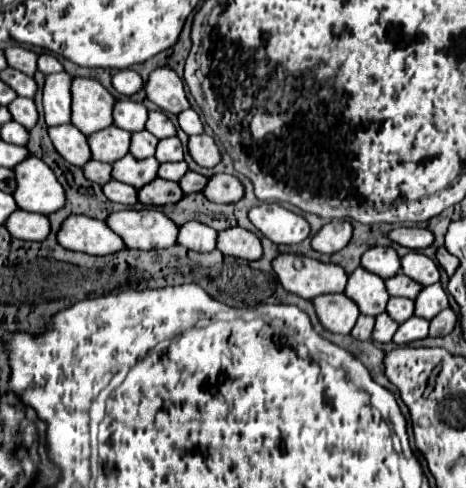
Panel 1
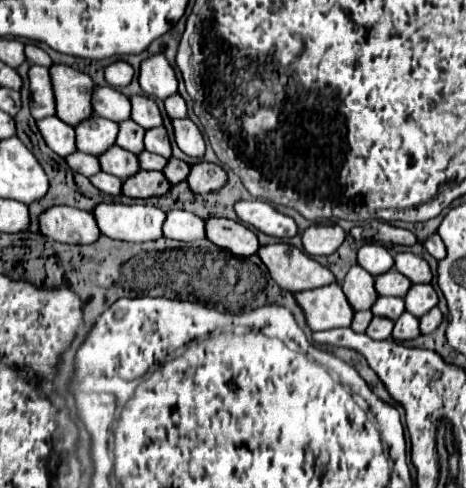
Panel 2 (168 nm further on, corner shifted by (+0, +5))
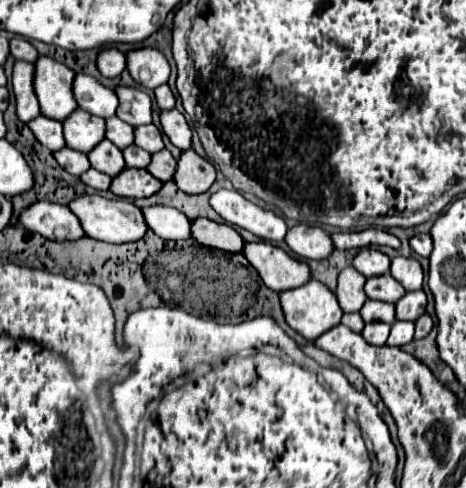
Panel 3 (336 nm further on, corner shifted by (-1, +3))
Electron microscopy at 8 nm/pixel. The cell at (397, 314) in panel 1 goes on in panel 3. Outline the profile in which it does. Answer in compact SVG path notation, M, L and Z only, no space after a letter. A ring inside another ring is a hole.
M366 301L364 307L360 309L360 315L366 323L370 321L382 321L382 323L388 323L392 325L396 321L394 317L394 305L392 303L382 303L382 301Z

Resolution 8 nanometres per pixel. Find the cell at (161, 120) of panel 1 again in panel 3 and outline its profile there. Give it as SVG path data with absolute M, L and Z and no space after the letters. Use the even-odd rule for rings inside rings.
M118 85L114 93L118 95L118 101L120 101L116 115L122 121L130 123L132 127L152 123L152 115L150 115L152 101L144 91L136 87L128 87L128 85Z

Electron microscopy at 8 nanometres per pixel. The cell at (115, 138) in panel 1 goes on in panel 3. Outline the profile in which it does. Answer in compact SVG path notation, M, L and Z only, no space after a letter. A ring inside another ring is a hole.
M82 109L72 111L62 121L62 125L64 125L66 147L82 151L82 153L92 151L104 139L104 133L106 133L104 119L94 117L88 111L82 111Z

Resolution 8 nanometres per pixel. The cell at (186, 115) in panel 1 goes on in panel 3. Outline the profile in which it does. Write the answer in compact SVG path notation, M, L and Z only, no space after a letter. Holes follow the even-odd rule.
M168 85L156 87L154 95L156 95L156 103L158 103L160 109L172 109L174 103L176 103L176 99L174 99L174 95L172 95L172 91L170 91Z

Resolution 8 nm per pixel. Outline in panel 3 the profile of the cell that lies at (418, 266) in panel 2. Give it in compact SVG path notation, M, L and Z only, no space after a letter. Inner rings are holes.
M394 257L390 265L390 275L406 289L406 291L418 291L422 289L424 273L416 259L412 257Z

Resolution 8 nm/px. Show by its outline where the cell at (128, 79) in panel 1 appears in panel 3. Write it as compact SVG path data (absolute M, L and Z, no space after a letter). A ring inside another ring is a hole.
M110 47L98 53L96 67L104 77L118 77L126 69L126 57L118 49Z

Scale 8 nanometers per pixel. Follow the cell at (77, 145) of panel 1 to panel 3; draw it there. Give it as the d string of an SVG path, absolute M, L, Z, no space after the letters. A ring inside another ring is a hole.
M38 115L34 117L30 123L28 123L30 131L34 133L34 137L44 145L48 147L50 151L58 151L62 147L66 147L64 143L64 135L62 135L62 123L56 121L56 119L50 119L50 117L44 117L44 115Z

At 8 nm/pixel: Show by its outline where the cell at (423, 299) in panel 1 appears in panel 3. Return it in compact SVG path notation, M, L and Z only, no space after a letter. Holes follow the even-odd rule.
M414 291L406 293L398 303L396 303L396 319L398 321L416 321L426 309L426 293L424 291Z

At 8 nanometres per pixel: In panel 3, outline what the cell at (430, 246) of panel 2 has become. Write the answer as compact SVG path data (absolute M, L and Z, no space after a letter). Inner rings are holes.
M418 233L410 239L410 247L420 255L420 257L430 257L432 253L432 239L430 235L424 235L424 233Z

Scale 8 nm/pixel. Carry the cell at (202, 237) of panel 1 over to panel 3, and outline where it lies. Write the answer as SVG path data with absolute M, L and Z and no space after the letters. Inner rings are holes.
M142 207L148 227L162 239L190 239L190 219L172 207Z

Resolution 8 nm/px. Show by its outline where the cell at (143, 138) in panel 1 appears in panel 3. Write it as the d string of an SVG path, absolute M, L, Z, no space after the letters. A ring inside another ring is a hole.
M118 117L106 119L106 139L110 139L116 147L124 149L134 143L134 127Z

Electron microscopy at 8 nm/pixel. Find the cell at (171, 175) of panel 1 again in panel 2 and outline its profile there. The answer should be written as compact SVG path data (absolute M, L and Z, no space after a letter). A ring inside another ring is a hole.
M145 151L145 153L139 155L141 169L147 169L147 171L163 171L165 161L167 161L165 157L161 157L161 155L153 155L153 153L149 153L149 151Z

